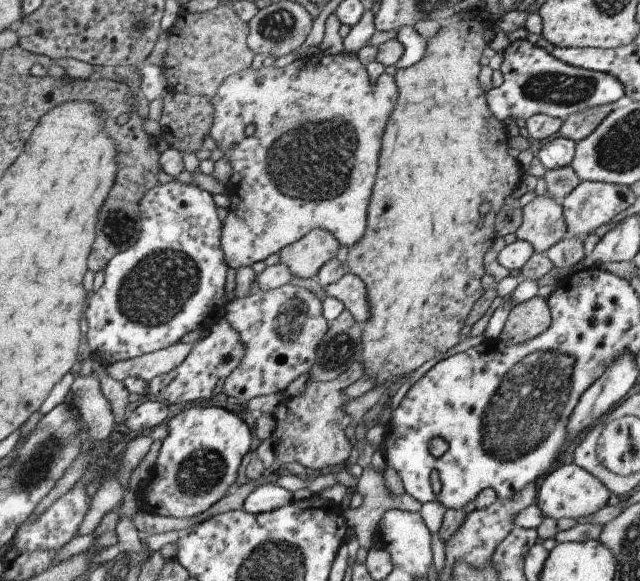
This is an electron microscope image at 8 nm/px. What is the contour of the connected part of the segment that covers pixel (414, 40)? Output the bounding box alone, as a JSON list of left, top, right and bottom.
[384,26,426,76]

